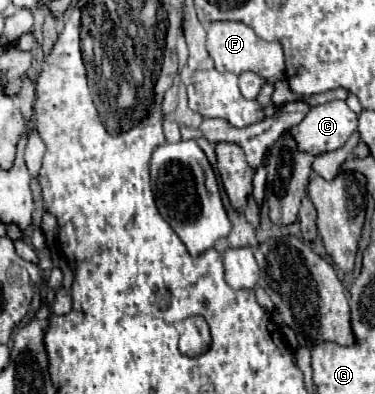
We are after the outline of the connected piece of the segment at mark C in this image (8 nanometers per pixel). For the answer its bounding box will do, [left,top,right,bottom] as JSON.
[291,101,357,153]

